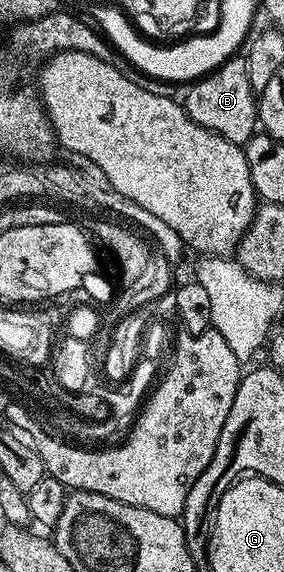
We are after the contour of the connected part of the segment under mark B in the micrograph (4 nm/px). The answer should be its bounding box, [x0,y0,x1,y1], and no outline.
[184,55,260,146]

